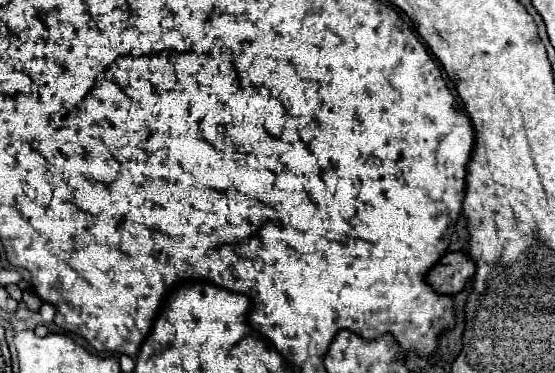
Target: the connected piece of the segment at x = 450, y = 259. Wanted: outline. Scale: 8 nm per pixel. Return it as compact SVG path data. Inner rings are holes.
M465 252L445 254L429 272L427 280L439 294L457 294L465 290L465 284L471 282L477 264Z

